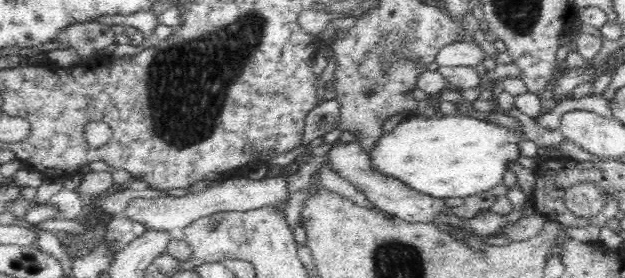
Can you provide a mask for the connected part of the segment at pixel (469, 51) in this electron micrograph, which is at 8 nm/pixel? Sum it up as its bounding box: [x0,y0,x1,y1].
[435,42,485,67]

